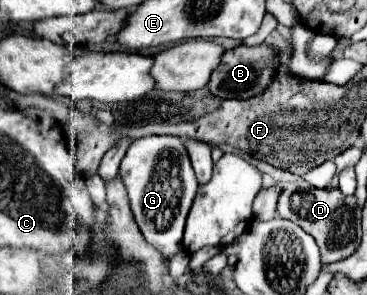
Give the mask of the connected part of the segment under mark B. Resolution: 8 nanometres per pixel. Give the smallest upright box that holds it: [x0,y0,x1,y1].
[208,46,278,100]

